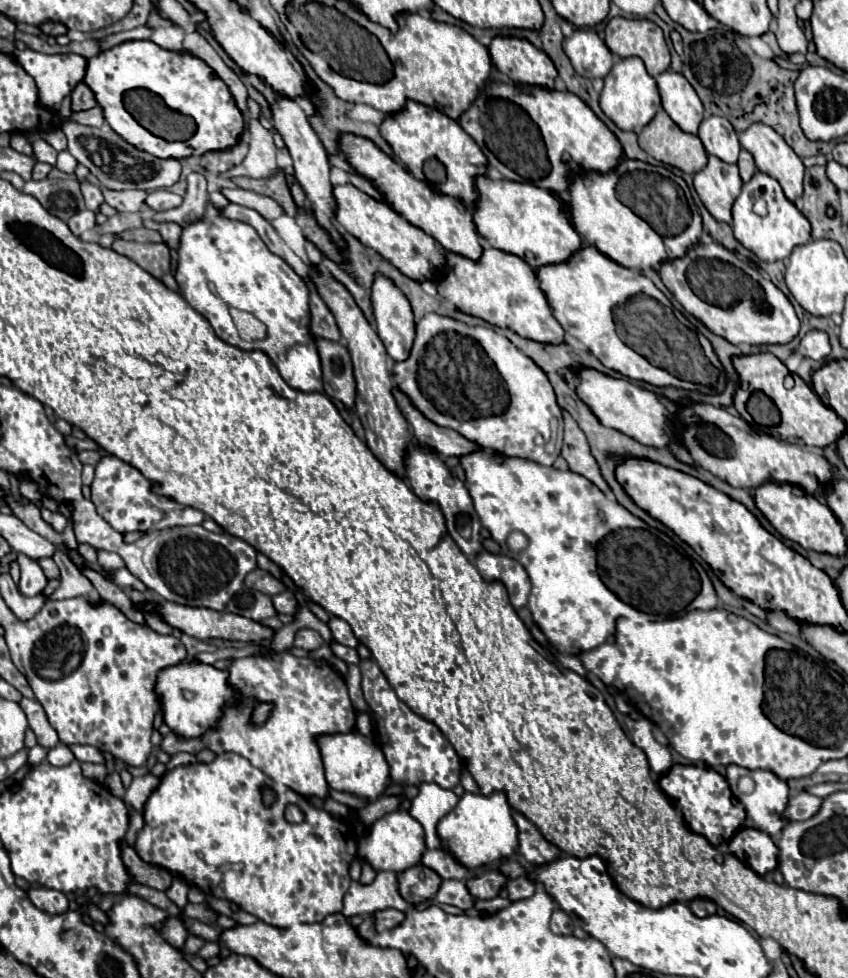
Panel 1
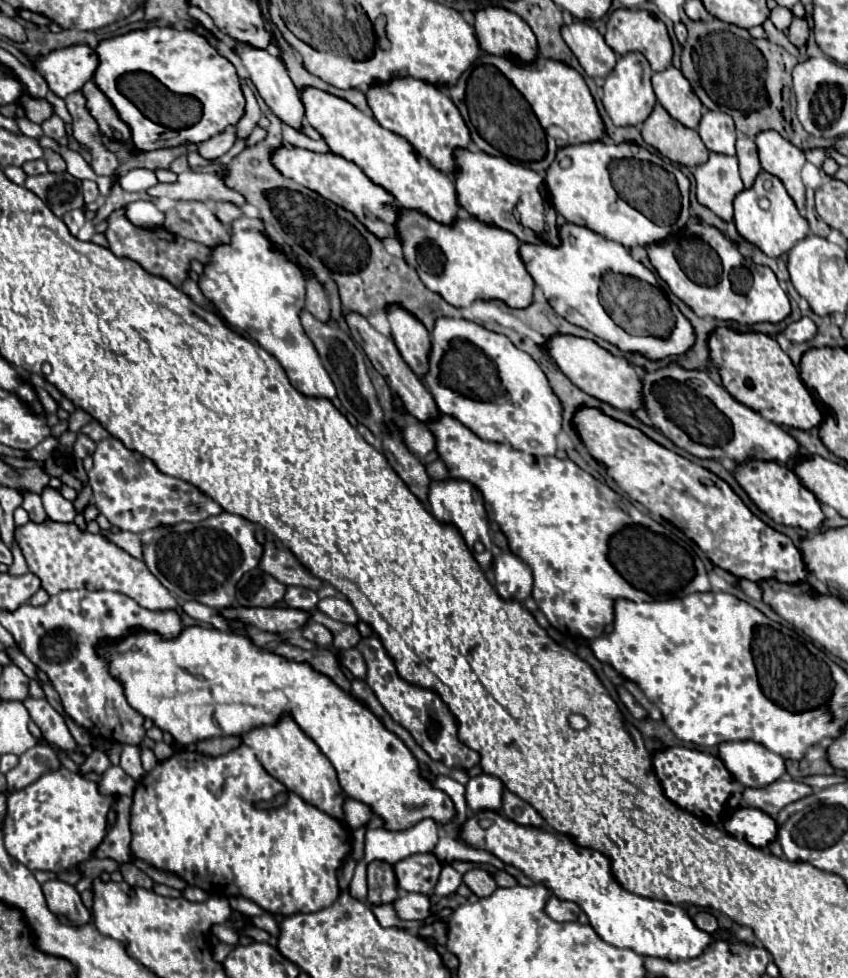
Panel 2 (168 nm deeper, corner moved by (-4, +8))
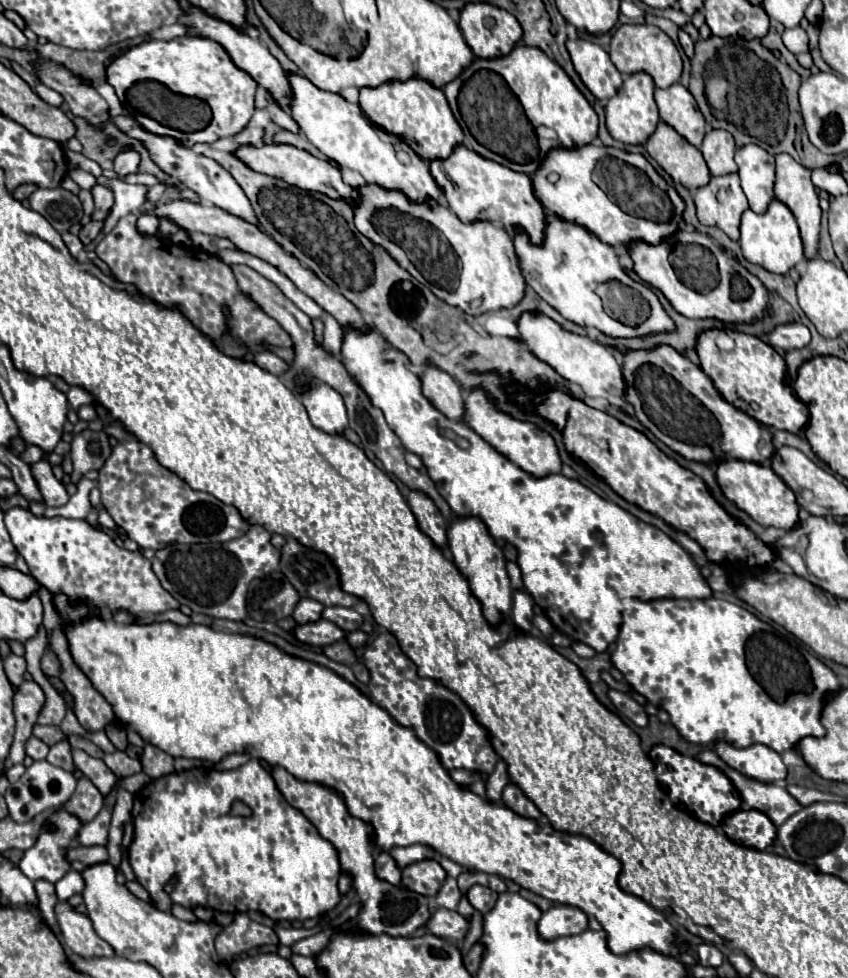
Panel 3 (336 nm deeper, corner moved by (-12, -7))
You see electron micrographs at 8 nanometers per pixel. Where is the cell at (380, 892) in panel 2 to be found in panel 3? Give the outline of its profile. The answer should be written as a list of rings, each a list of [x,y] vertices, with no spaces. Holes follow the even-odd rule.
[[[380,852],[380,856],[376,858],[374,862],[374,868],[376,868],[376,876],[392,886],[398,886],[400,884],[400,870],[396,866],[396,862],[388,856],[388,852]]]

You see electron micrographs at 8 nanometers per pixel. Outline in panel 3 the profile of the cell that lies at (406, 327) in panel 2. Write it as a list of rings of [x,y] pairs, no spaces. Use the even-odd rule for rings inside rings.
[[[426,364],[420,374],[424,396],[450,420],[462,422],[464,416],[464,396],[460,384],[444,370],[434,364]]]

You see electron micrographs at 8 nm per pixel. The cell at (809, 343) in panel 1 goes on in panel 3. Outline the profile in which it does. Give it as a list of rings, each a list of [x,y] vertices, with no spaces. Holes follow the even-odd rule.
[[[784,324],[784,326],[776,326],[774,332],[770,332],[768,336],[770,344],[774,346],[774,350],[778,352],[790,352],[790,350],[798,350],[798,348],[806,348],[812,340],[810,330],[804,324]]]

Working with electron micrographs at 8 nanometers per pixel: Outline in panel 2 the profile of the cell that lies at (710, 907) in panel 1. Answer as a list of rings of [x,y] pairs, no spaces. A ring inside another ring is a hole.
[[[706,911],[698,913],[698,915],[696,915],[696,919],[694,919],[694,923],[696,923],[696,927],[698,927],[698,929],[702,929],[702,931],[706,931],[706,933],[710,933],[710,935],[714,935],[714,933],[716,933],[716,929],[718,929],[716,919],[714,919],[710,913],[706,913]]]

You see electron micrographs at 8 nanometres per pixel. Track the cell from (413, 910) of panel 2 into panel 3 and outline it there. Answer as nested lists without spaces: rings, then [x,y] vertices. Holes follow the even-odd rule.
[[[436,908],[432,916],[426,922],[426,928],[440,938],[454,938],[456,942],[464,940],[468,922],[464,916],[460,916],[456,910],[446,910],[446,908]]]

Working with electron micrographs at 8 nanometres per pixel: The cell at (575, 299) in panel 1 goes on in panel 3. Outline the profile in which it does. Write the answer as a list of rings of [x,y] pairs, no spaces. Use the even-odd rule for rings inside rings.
[[[548,216],[546,222],[548,222],[548,226],[546,226],[546,236],[544,236],[542,246],[530,244],[528,236],[522,230],[518,230],[514,234],[514,246],[516,246],[516,254],[518,254],[518,260],[520,260],[520,268],[522,268],[522,274],[526,278],[526,284],[532,286],[534,292],[542,300],[552,304],[552,308],[556,308],[566,320],[570,320],[578,326],[598,328],[602,334],[606,334],[610,338],[642,338],[642,336],[664,334],[664,332],[676,330],[672,318],[662,308],[654,290],[650,286],[642,284],[642,282],[634,282],[626,274],[626,270],[620,266],[618,256],[616,256],[612,246],[600,242],[594,234],[590,234],[586,228],[582,228],[578,224],[564,222],[556,216]],[[608,280],[620,280],[622,284],[638,290],[650,302],[652,314],[646,322],[640,324],[640,328],[624,326],[604,312],[602,300],[594,290],[596,290],[598,284],[608,282]]]

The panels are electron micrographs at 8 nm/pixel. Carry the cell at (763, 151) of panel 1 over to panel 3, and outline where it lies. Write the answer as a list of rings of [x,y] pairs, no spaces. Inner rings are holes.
[[[778,154],[776,156],[776,182],[774,182],[774,192],[776,198],[780,202],[784,202],[792,214],[798,220],[798,228],[800,228],[800,236],[806,248],[806,258],[812,258],[816,254],[818,248],[818,232],[820,232],[820,204],[818,204],[818,196],[816,196],[816,188],[810,180],[810,170],[804,168],[802,164],[798,164],[792,156],[788,154]]]

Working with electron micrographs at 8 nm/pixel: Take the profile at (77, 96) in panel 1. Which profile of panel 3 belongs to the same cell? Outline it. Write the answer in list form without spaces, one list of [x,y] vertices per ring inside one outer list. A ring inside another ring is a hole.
[[[128,146],[122,152],[118,152],[118,156],[114,160],[114,170],[116,170],[116,174],[126,176],[126,174],[136,172],[138,164],[140,164],[140,154],[132,146]]]

